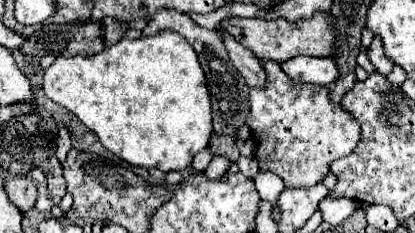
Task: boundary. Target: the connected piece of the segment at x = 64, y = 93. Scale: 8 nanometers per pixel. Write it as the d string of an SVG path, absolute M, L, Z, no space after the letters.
M162 31L154 37L140 39L124 37L120 43L92 57L78 55L74 59L56 59L44 71L42 89L46 97L66 107L88 129L92 129L104 149L136 167L156 167L164 173L184 171L190 167L192 157L204 149L204 143L208 143L208 135L214 133L204 71L196 59L192 45L186 43L182 35L172 35L172 31Z

